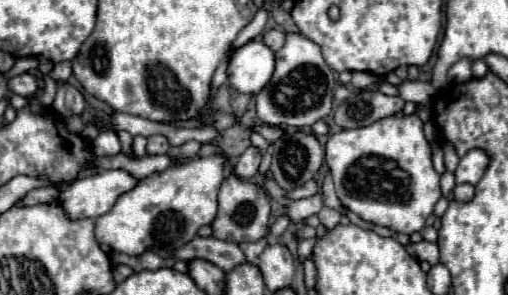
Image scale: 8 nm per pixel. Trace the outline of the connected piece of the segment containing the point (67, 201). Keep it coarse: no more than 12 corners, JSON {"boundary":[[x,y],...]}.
{"boundary":[[99,171],[59,195],[67,217],[109,213],[137,177]]}

